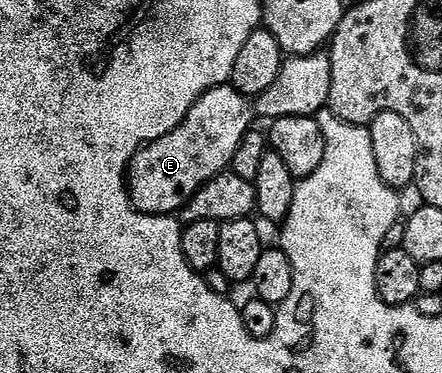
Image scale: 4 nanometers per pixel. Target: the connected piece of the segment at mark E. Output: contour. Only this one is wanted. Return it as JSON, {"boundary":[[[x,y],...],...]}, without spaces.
{"boundary":[[[230,86],[211,88],[188,110],[182,122],[173,130],[169,130],[169,134],[165,134],[161,138],[151,141],[150,144],[146,144],[144,148],[140,148],[138,154],[127,165],[127,197],[131,199],[132,206],[138,212],[145,213],[146,216],[169,216],[182,213],[183,207],[189,202],[189,198],[193,198],[193,194],[197,194],[197,190],[201,190],[201,186],[205,186],[205,182],[217,178],[221,173],[230,169],[231,163],[233,162],[233,154],[237,154],[237,146],[241,146],[241,138],[245,138],[245,134],[252,131],[254,125],[251,124],[255,120],[255,112],[251,109],[251,104],[252,101],[248,97],[238,95],[235,89]]]}

